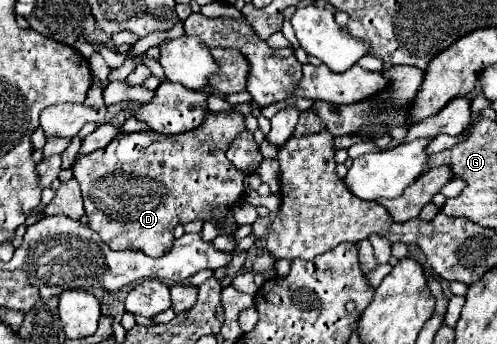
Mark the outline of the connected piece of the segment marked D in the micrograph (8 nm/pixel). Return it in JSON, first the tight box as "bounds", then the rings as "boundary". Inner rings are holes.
{"bounds":[73,112,245,256],"boundary":[[[207,112],[203,122],[181,134],[161,134],[153,130],[141,130],[133,134],[121,134],[105,148],[77,158],[73,164],[73,176],[77,178],[89,226],[101,236],[101,240],[115,248],[139,248],[147,256],[161,256],[173,244],[173,228],[193,220],[213,220],[221,226],[221,234],[235,234],[239,228],[233,216],[233,206],[243,198],[245,172],[237,170],[225,156],[229,144],[245,132],[245,116],[239,112]]]}

